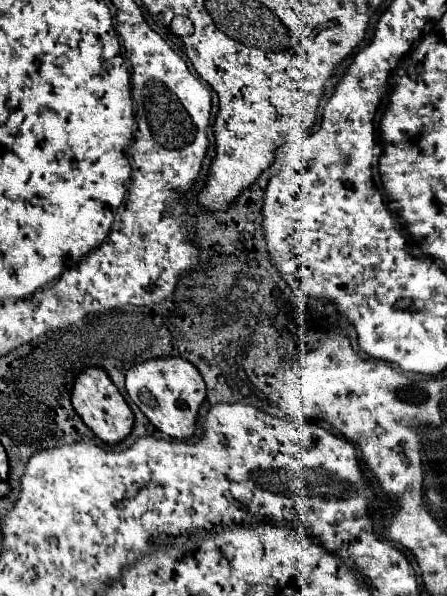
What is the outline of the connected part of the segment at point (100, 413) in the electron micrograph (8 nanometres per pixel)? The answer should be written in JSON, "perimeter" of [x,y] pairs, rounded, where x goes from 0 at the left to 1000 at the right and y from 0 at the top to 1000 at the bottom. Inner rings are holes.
{"perimeter":[[[217,616],[186,622],[172,633],[172,643],[163,646],[159,676],[163,676],[168,693],[213,727],[213,733],[221,733],[230,743],[262,747],[262,743],[271,743],[275,737],[289,733],[289,727],[298,720],[298,690],[289,686],[284,673],[271,666],[271,659],[253,646],[253,639],[235,629],[235,622],[217,619]]]}

